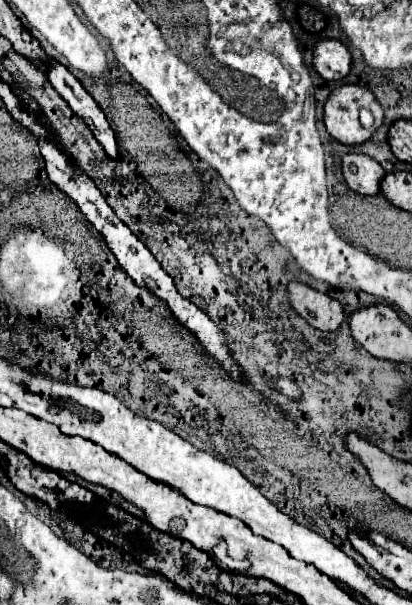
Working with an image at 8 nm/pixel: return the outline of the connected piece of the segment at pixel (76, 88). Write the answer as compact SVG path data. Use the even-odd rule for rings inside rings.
M48 58L44 64L44 76L50 80L54 90L68 102L68 106L74 110L76 116L84 118L84 122L90 126L94 138L102 144L102 148L108 152L110 158L118 158L118 146L112 128L106 122L104 112L98 108L96 100L84 90L80 80L58 60Z

